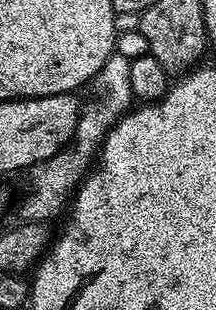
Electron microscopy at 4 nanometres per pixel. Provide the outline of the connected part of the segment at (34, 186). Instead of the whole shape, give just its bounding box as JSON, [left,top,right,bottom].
[18,51,135,223]

